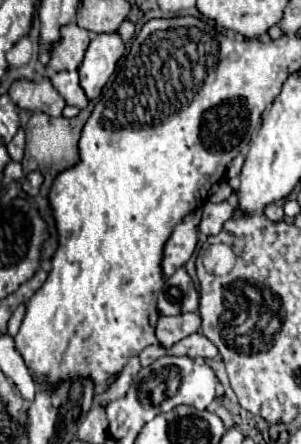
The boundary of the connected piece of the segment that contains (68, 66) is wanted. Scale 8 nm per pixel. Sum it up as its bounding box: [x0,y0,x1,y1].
[47,22,91,70]

